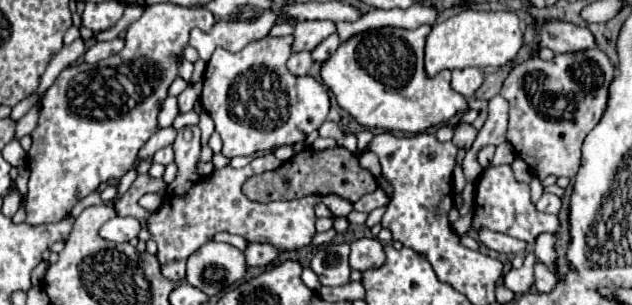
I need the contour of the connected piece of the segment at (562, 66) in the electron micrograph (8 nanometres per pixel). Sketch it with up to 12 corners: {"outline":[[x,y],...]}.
{"outline":[[599,47],[509,73],[507,141],[575,177],[615,67]]}

